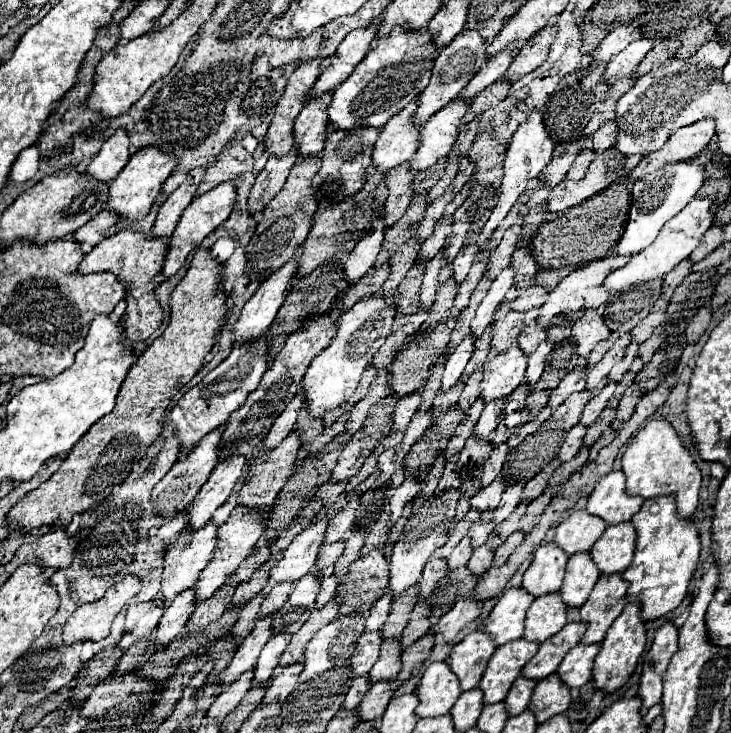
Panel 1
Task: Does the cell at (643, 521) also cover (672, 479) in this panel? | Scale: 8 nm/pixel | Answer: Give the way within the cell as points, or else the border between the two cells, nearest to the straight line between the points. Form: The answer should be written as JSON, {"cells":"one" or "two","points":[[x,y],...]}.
{"cells":"two","points":[[645,499],[650,499],[651,497],[658,497],[663,495],[675,495],[678,514],[681,517],[694,518]]}

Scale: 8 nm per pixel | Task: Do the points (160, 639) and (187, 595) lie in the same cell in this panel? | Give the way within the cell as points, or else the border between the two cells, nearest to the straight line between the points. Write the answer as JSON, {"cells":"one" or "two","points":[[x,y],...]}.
{"cells":"one","points":[[170,616]]}

